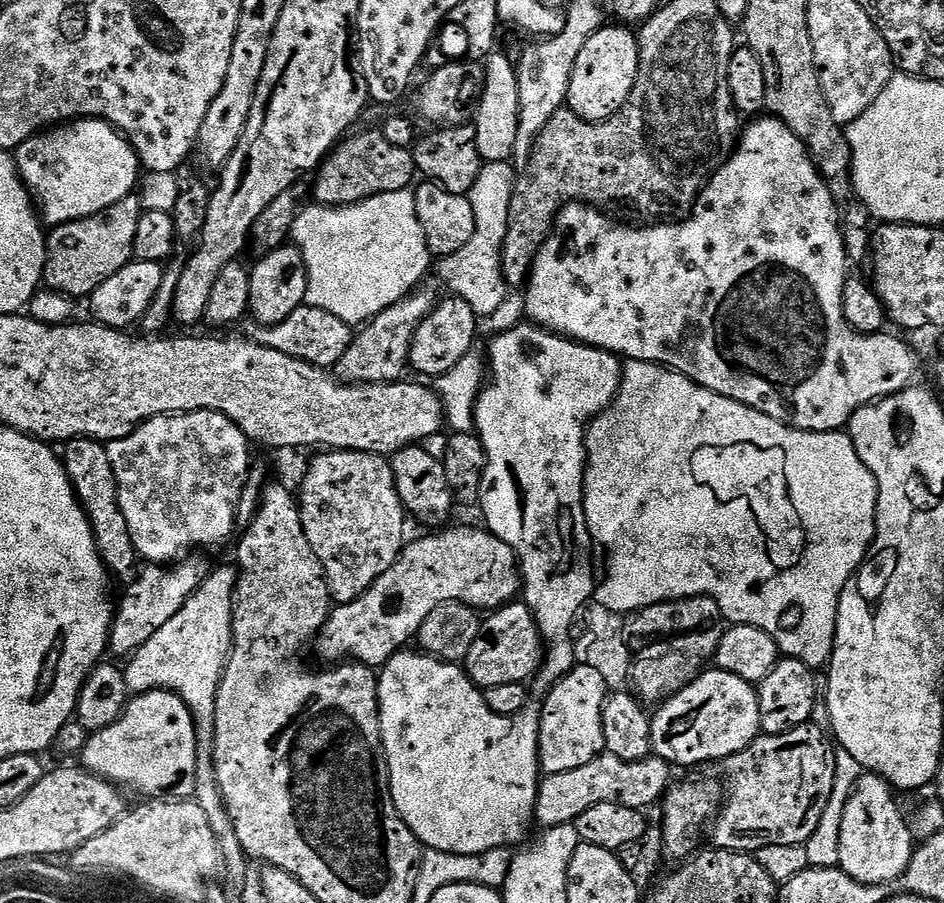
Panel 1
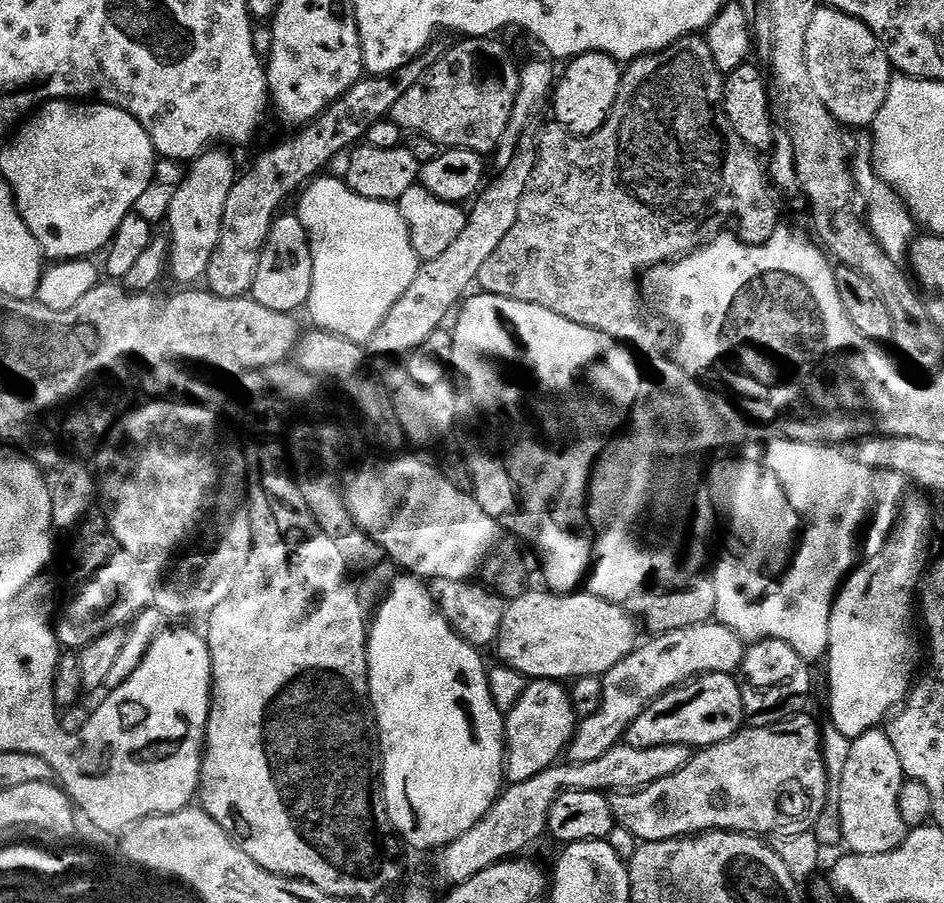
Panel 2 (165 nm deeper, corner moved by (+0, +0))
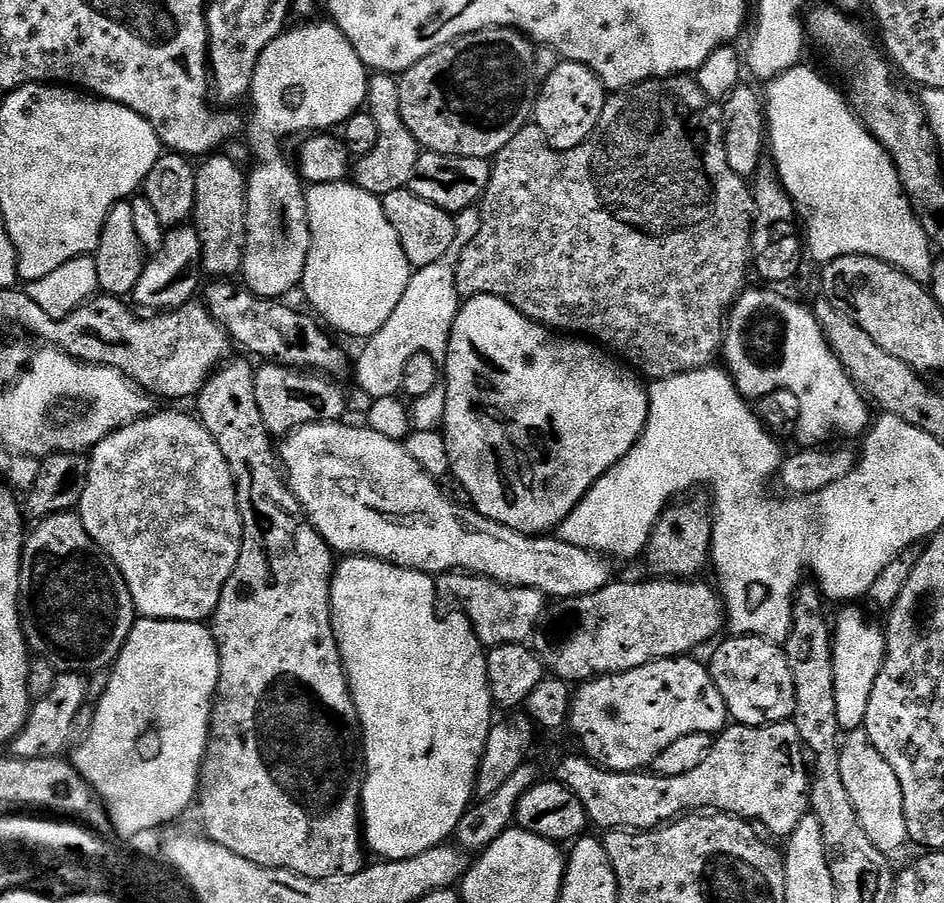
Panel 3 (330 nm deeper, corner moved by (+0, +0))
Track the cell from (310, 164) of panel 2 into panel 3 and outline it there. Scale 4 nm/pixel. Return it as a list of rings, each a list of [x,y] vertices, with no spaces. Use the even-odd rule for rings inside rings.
[[[224,154],[209,155],[197,167],[194,227],[202,242],[203,271],[207,275],[209,272],[212,278],[232,278],[244,266],[248,241],[248,178],[245,169],[240,169],[230,157],[220,155]]]

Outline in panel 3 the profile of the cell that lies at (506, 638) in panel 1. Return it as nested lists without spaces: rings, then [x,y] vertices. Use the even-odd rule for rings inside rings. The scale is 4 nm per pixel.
[[[700,578],[647,579],[637,584],[613,582],[594,594],[553,603],[542,628],[544,645],[538,648],[545,669],[557,680],[594,680],[597,676],[634,670],[655,660],[671,660],[673,656],[695,653],[695,648],[702,647],[707,640],[715,641],[721,635],[719,632],[725,627],[726,613],[721,593],[713,585],[712,589]]]

